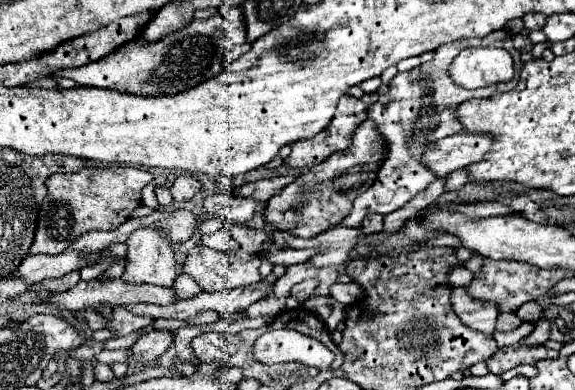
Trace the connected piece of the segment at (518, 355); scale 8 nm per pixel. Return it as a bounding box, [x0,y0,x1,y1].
[487,344,531,374]

